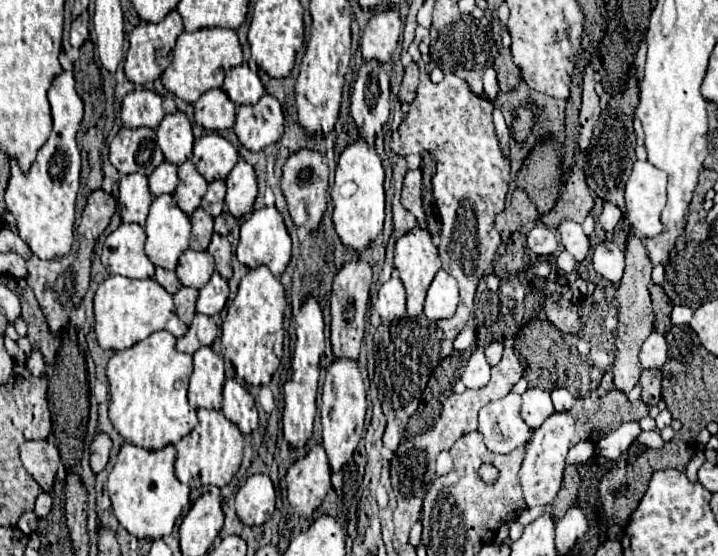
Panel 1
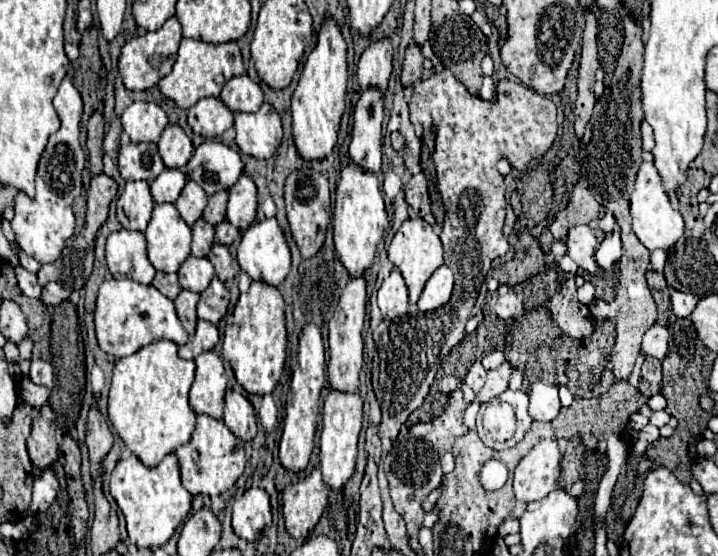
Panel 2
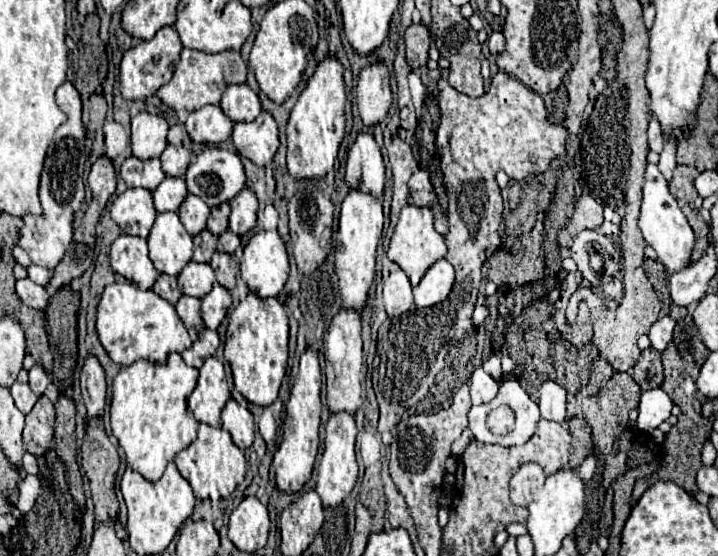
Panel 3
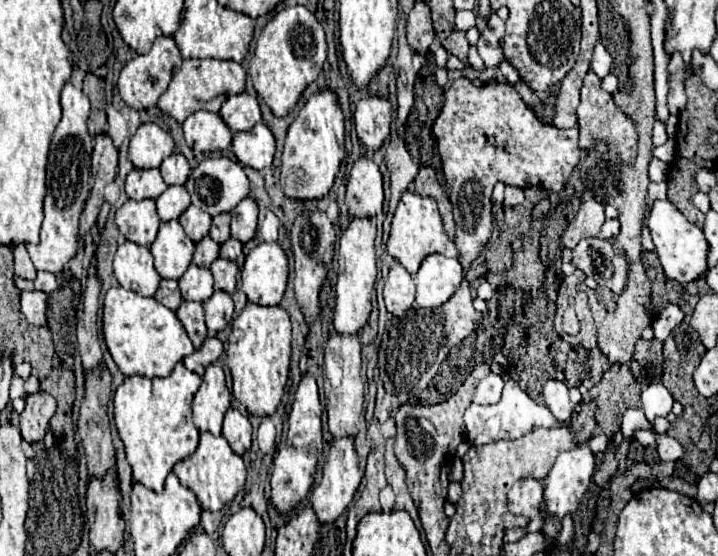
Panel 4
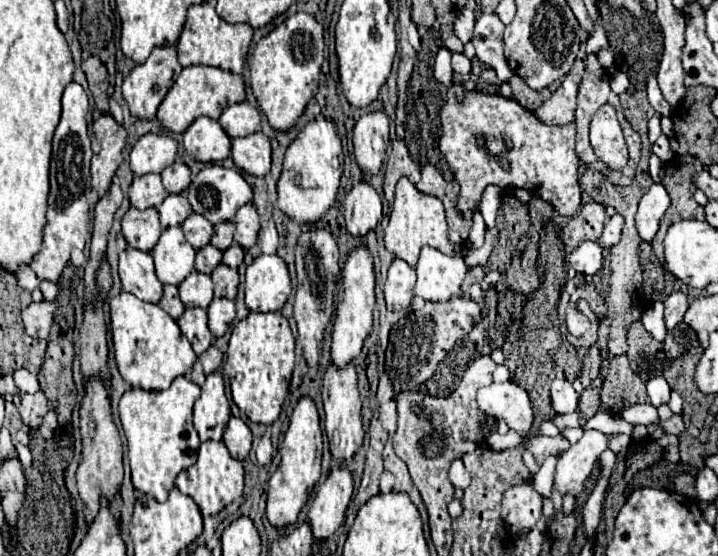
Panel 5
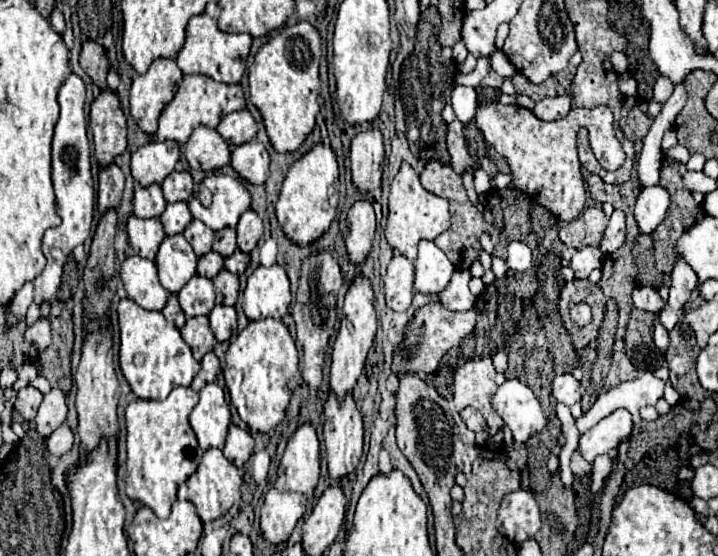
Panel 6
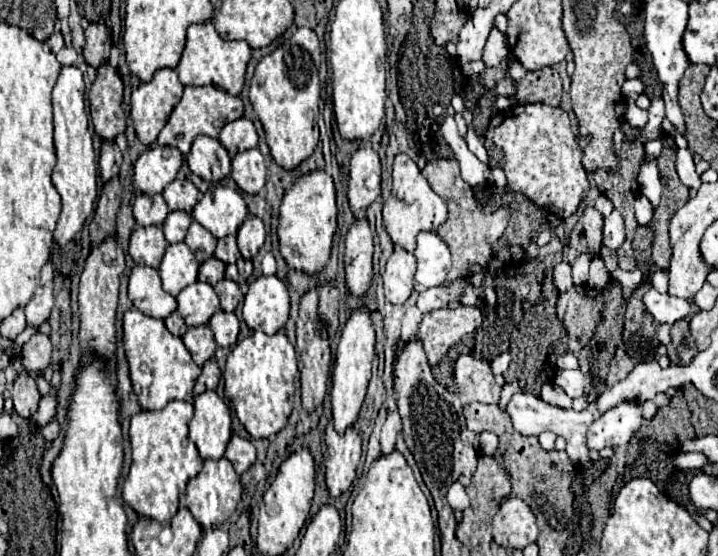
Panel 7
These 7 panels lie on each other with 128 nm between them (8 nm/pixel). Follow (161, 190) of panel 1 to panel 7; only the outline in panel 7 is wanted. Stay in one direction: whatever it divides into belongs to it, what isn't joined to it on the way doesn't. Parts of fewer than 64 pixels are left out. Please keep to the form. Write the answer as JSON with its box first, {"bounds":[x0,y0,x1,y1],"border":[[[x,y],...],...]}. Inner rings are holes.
{"bounds":[162,210,192,244],"border":[[[174,210],[166,216],[164,224],[162,224],[162,230],[164,230],[164,236],[168,240],[168,244],[176,244],[176,242],[182,242],[184,236],[186,236],[186,230],[190,228],[192,220],[190,220],[190,214],[184,212],[184,210]]]}

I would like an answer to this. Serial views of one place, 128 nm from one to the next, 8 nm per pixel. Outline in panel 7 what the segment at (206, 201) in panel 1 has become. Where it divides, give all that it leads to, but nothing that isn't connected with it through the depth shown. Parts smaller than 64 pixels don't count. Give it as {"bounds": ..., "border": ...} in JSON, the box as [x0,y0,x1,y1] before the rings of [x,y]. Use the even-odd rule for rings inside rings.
{"bounds":[214,236,240,264],"border":[[[226,236],[224,240],[218,240],[218,246],[216,246],[216,254],[214,256],[218,260],[222,260],[224,264],[236,262],[240,258],[240,250],[236,246],[236,236]]]}

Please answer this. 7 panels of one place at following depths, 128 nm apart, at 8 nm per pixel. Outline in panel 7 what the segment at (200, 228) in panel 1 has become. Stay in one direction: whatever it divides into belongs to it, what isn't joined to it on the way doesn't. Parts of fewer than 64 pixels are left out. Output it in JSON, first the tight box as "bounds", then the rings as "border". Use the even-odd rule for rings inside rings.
{"bounds":[198,258,226,284],"border":[[[210,258],[206,262],[200,264],[200,270],[198,270],[198,280],[200,282],[208,282],[208,284],[216,284],[218,280],[224,278],[224,270],[226,270],[226,264],[222,260],[216,260],[216,258]]]}

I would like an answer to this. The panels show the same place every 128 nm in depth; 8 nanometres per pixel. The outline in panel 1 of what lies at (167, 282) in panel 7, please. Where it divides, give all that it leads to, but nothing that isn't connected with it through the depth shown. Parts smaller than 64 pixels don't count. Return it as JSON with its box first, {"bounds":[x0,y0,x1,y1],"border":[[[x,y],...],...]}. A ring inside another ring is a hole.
{"bounds":[144,194,190,270],"border":[[[162,194],[162,196],[154,198],[144,228],[146,228],[146,236],[148,236],[146,254],[148,254],[150,262],[154,266],[160,266],[166,270],[176,270],[178,258],[188,248],[188,242],[190,242],[190,218],[178,208],[172,194]]]}

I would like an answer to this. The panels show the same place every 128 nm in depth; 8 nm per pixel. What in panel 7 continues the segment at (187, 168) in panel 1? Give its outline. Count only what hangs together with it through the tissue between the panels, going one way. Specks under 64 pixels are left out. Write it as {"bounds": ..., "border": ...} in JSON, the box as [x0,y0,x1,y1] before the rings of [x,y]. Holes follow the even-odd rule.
{"bounds":[184,222,216,262],"border":[[[192,222],[192,226],[188,228],[188,234],[186,234],[184,242],[196,254],[198,262],[204,262],[204,260],[214,256],[216,238],[206,228],[200,228],[200,224],[196,224],[196,222]]]}

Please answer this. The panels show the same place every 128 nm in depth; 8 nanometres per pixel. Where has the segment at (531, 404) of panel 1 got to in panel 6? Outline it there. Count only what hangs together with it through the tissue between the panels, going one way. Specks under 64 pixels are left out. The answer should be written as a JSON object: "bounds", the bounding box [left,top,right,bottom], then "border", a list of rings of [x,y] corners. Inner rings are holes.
{"bounds":[552,374,580,406],"border":[[[558,374],[552,380],[552,396],[556,398],[556,402],[572,406],[580,402],[580,382],[574,380],[572,374]]]}

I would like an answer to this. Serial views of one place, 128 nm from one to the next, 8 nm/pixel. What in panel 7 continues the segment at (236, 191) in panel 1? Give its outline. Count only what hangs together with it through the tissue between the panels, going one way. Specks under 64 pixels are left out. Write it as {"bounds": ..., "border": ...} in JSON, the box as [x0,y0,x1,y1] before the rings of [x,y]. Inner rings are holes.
{"bounds":[238,216,266,258],"border":[[[248,216],[246,222],[238,228],[238,248],[244,258],[252,258],[264,244],[266,230],[258,216]]]}

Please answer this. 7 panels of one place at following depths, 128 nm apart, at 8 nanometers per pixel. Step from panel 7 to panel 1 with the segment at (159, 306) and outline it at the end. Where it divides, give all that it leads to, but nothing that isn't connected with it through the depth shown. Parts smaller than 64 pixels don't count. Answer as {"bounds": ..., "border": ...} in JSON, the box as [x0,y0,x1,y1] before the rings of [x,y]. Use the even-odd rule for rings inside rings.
{"bounds":[102,222,154,278],"border":[[[122,222],[104,242],[102,264],[110,274],[126,278],[152,278],[154,264],[144,252],[146,232],[140,224]]]}

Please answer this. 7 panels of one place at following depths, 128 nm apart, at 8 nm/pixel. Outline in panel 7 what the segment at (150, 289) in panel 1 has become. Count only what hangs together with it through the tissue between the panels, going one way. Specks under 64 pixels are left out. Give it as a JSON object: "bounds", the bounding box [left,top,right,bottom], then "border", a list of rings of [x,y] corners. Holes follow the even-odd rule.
{"bounds":[124,308,200,410],"border":[[[136,308],[124,312],[124,350],[134,392],[144,410],[160,410],[170,400],[190,400],[200,366],[194,364],[182,338],[172,336],[164,320],[142,314]]]}

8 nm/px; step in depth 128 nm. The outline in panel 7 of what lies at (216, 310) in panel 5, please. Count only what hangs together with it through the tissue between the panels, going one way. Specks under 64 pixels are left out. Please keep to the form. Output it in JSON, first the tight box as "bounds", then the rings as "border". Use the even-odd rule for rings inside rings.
{"bounds":[208,310,240,348],"border":[[[218,310],[208,326],[212,328],[214,332],[214,338],[216,338],[216,344],[226,348],[226,346],[232,346],[238,338],[238,332],[240,332],[240,326],[238,326],[238,318],[234,312],[224,312],[224,310]]]}

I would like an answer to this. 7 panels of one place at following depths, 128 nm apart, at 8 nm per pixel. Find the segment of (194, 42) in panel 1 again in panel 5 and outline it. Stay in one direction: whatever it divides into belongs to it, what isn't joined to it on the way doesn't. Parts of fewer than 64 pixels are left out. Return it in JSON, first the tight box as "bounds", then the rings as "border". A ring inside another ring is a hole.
{"bounds":[158,66,244,132],"border":[[[186,66],[158,106],[158,120],[172,132],[184,132],[198,116],[218,120],[222,110],[244,100],[244,80],[240,74],[214,66]]]}

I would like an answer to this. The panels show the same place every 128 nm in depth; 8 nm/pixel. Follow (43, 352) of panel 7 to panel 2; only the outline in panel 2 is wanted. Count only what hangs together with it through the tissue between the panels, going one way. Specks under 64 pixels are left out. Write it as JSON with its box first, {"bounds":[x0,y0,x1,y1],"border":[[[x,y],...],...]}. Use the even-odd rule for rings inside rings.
{"bounds":[14,266,40,298],"border":[[[14,266],[14,274],[18,278],[18,286],[20,290],[30,296],[30,298],[38,298],[40,296],[40,286],[36,282],[36,274],[30,274],[28,270],[24,270],[22,266]]]}

